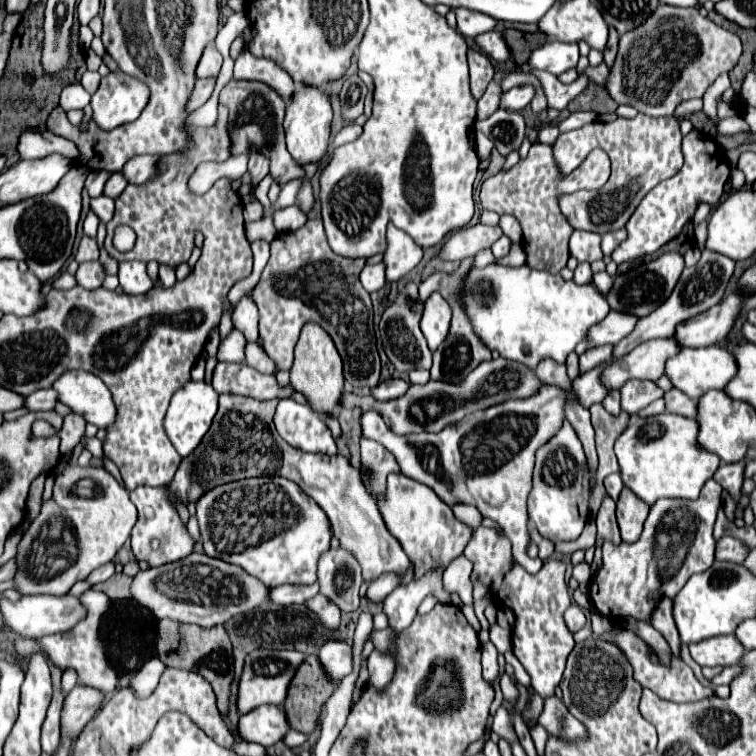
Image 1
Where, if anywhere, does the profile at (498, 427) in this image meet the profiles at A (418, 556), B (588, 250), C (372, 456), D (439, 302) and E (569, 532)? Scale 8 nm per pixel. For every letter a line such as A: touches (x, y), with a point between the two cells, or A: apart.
A: touches (428, 487)
B: apart
C: touches (386, 449)
D: apart
E: touches (533, 471)

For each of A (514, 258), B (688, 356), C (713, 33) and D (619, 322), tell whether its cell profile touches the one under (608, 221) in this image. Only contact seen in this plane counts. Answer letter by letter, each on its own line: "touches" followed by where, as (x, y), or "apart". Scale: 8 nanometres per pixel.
A: apart
B: apart
C: touches (655, 116)
D: apart

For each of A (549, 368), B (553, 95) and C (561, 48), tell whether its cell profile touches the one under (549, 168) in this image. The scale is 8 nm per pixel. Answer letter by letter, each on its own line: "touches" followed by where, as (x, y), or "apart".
A: apart
B: apart
C: apart

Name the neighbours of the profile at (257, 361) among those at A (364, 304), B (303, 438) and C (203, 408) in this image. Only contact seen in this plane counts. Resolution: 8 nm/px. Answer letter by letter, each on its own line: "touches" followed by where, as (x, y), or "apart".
A: touches (270, 358)
B: apart
C: apart

